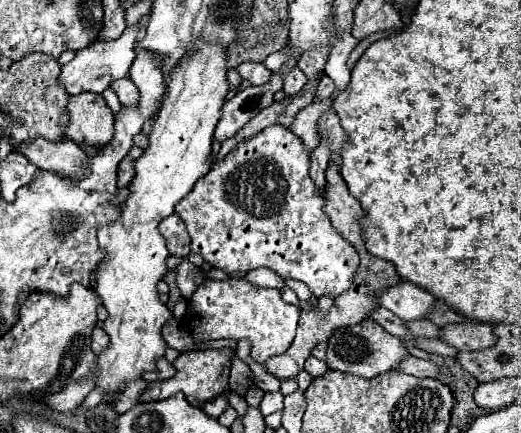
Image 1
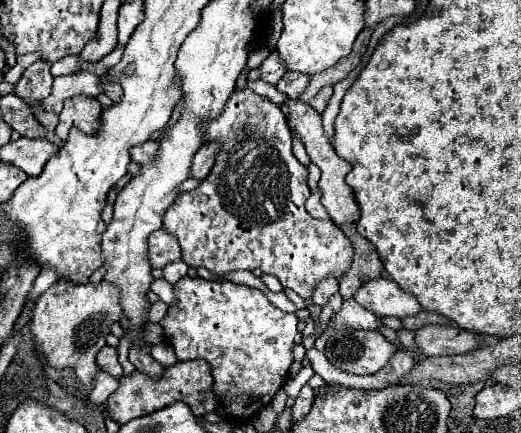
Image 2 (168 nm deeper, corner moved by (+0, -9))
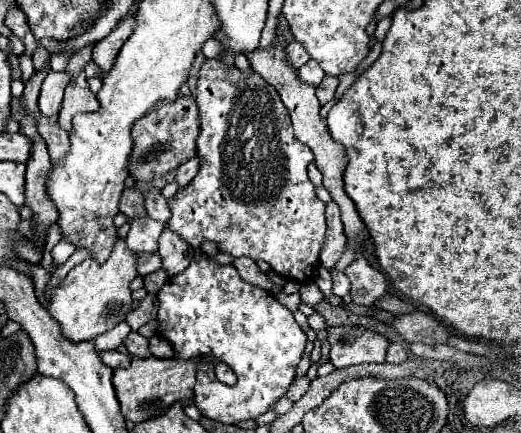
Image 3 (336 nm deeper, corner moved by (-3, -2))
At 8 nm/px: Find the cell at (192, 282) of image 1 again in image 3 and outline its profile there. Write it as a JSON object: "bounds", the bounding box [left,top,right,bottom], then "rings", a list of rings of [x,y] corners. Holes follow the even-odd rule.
{"bounds":[158,228,194,276],"rings":[[[166,228],[158,240],[158,254],[162,256],[162,268],[168,276],[176,276],[184,272],[184,268],[194,258],[194,248],[188,246],[178,234],[174,234],[170,228]]]}

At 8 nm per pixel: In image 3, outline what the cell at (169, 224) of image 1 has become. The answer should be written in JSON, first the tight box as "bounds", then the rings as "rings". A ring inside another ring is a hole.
{"bounds":[126,218,164,252],"rings":[[[138,218],[130,224],[130,232],[126,238],[126,244],[134,252],[156,252],[158,238],[164,230],[162,222],[156,222],[152,218]]]}

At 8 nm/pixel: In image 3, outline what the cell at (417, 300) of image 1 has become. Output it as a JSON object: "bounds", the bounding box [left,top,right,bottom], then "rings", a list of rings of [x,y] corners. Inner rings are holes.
{"bounds":[344,254,386,306],"rings":[[[358,254],[358,258],[350,266],[346,266],[344,274],[350,278],[350,294],[354,304],[372,306],[382,294],[386,294],[386,276],[380,270],[372,268],[362,254]]]}

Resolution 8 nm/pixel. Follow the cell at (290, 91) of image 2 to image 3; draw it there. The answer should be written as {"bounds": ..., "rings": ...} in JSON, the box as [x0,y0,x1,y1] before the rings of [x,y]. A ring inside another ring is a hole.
{"bounds":[298,60,326,86],"rings":[[[308,60],[300,70],[298,70],[298,76],[302,82],[308,82],[312,86],[318,86],[322,82],[322,78],[326,76],[326,72],[320,68],[320,64],[316,60]]]}

